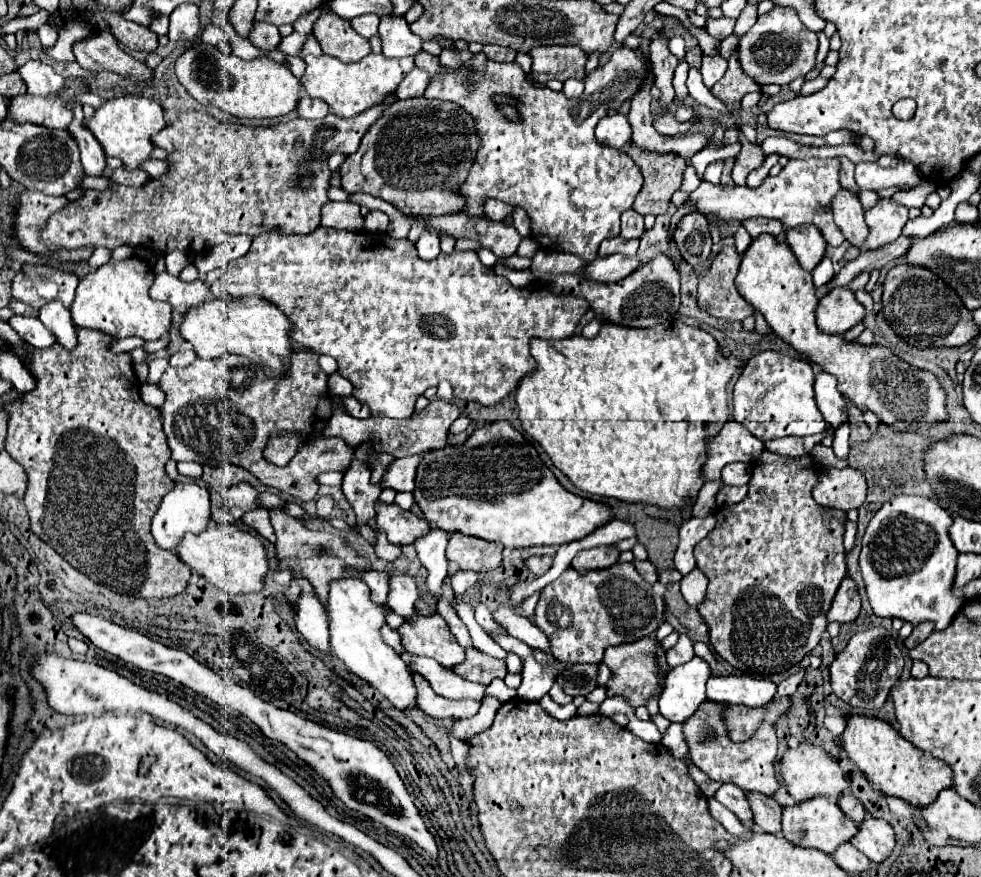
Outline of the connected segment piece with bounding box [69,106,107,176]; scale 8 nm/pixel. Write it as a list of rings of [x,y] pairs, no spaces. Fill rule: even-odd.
[[[75,106],[75,120],[69,124],[71,136],[75,136],[79,150],[81,150],[81,164],[85,168],[85,174],[89,176],[103,176],[103,170],[107,168],[107,156],[103,152],[103,146],[95,136],[83,128],[83,110],[81,106]]]

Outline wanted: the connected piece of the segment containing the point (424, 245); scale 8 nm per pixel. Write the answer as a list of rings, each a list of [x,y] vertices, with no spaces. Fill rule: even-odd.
[[[423,232],[421,238],[417,240],[417,252],[423,260],[433,260],[441,254],[441,246],[439,246],[439,236],[431,234],[431,232]]]

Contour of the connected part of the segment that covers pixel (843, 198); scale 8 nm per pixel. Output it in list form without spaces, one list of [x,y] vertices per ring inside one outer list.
[[[841,188],[831,202],[831,208],[833,208],[835,224],[839,226],[843,236],[851,244],[861,248],[863,240],[867,238],[867,224],[863,220],[865,210],[859,202],[859,196],[849,188]]]

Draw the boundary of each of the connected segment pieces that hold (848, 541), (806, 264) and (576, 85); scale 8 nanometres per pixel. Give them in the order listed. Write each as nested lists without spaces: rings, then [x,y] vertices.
[[[847,521],[845,524],[845,534],[844,534],[844,548],[846,554],[848,554],[854,547],[857,533],[857,524],[851,521]]]
[[[805,224],[787,232],[787,244],[805,270],[813,270],[825,254],[827,242],[815,224]]]
[[[567,80],[563,86],[563,92],[567,98],[579,98],[583,94],[583,82],[581,80]]]

